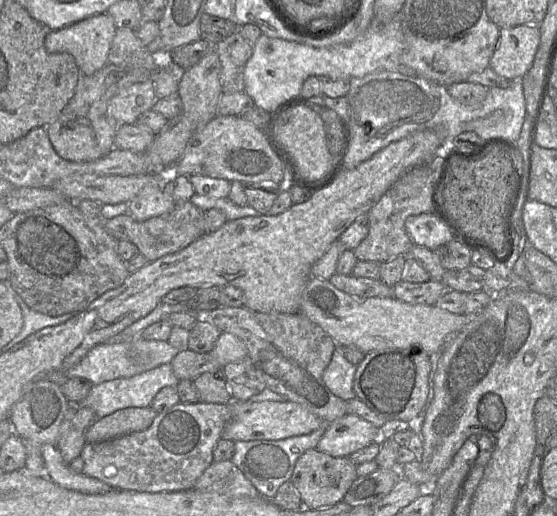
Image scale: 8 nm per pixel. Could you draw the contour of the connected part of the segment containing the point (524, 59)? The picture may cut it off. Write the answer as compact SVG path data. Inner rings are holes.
M539 25L500 28L489 68L506 79L520 80L531 68L539 44Z

